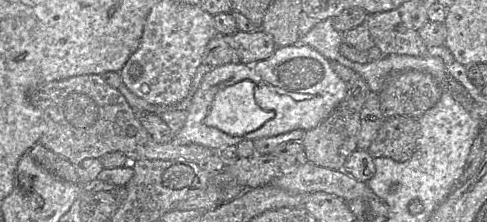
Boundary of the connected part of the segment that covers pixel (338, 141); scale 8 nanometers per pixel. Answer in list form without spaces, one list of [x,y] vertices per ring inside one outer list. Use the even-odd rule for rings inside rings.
[[[329,61],[331,69],[341,78],[346,86],[346,95],[332,112],[315,128],[305,132],[302,144],[305,160],[331,170],[343,170],[348,156],[357,149],[357,137],[360,129],[362,107],[371,91],[366,81],[353,69],[337,61]]]

